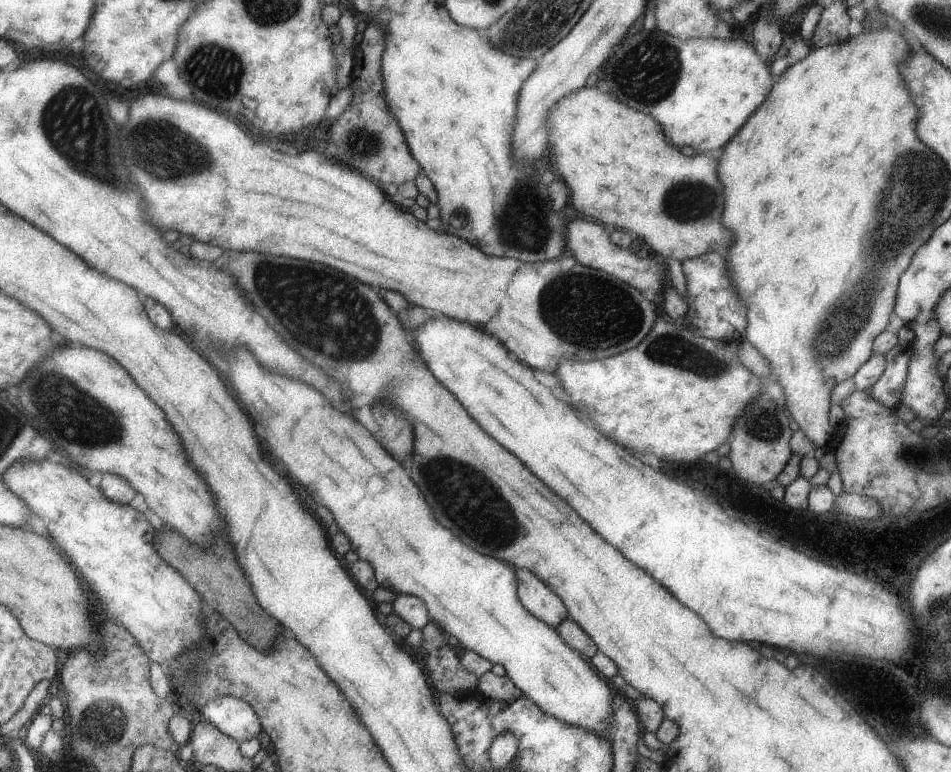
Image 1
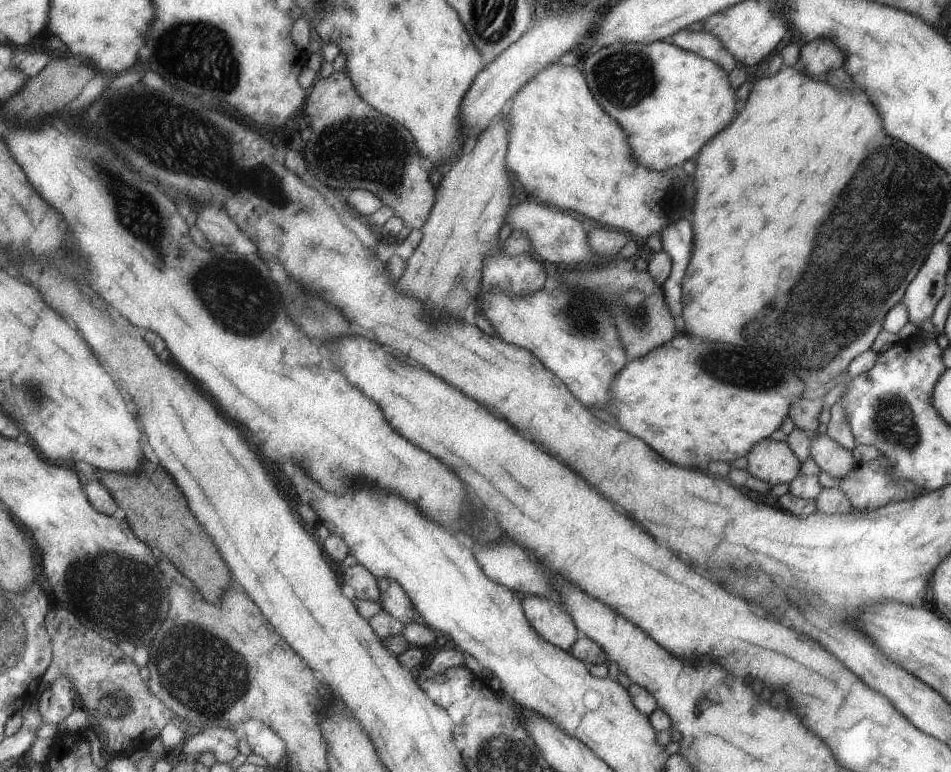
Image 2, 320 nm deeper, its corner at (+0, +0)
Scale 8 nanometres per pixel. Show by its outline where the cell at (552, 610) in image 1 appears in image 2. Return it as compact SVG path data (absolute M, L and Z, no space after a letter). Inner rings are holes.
M525 595L521 596L520 603L523 605L524 615L529 626L531 626L531 628L533 628L545 642L569 653L570 646L576 641L580 633L577 632L574 622L562 602L543 597L539 598L536 596Z

